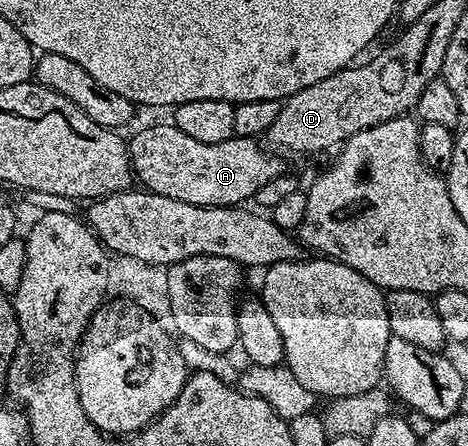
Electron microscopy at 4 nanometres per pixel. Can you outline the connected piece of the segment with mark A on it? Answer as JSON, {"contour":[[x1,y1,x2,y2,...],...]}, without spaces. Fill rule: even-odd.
{"contour":[[161,122,148,129,135,131,134,141,129,141,130,160,133,173,142,179,141,187,147,192,155,192,164,198,176,198,180,202,188,202,196,206,212,208,215,206,242,206,246,199,254,198,257,192,268,182,283,175,282,160,274,152,258,145,257,139,249,136,235,136,232,140,216,142,196,142,184,130,180,130,173,122]]}

